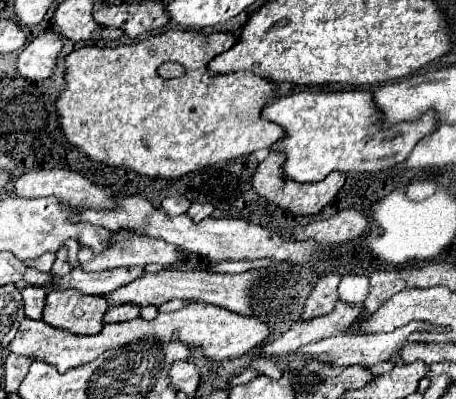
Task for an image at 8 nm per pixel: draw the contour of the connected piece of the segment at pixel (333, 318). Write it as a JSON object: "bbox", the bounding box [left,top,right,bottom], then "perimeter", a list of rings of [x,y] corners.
{"bbox":[260,302,362,358],"perimeter":[[[338,302],[336,308],[320,318],[296,322],[288,332],[278,336],[276,340],[264,344],[260,348],[262,358],[286,358],[286,354],[292,354],[294,350],[300,350],[302,346],[310,342],[318,342],[322,338],[342,334],[350,328],[352,322],[362,318],[362,306],[348,306],[344,302]]]}

